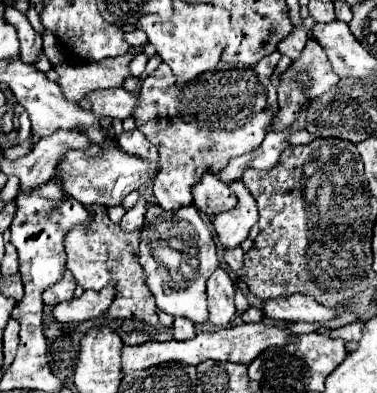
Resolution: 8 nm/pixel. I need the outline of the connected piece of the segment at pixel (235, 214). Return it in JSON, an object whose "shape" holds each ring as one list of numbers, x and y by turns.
{"shape":[[242,180,230,182,230,190,236,194,238,204,228,212,218,214,214,218,214,228,222,246,236,248,242,240,248,238,250,228,258,222,258,210,250,190,242,184]]}

